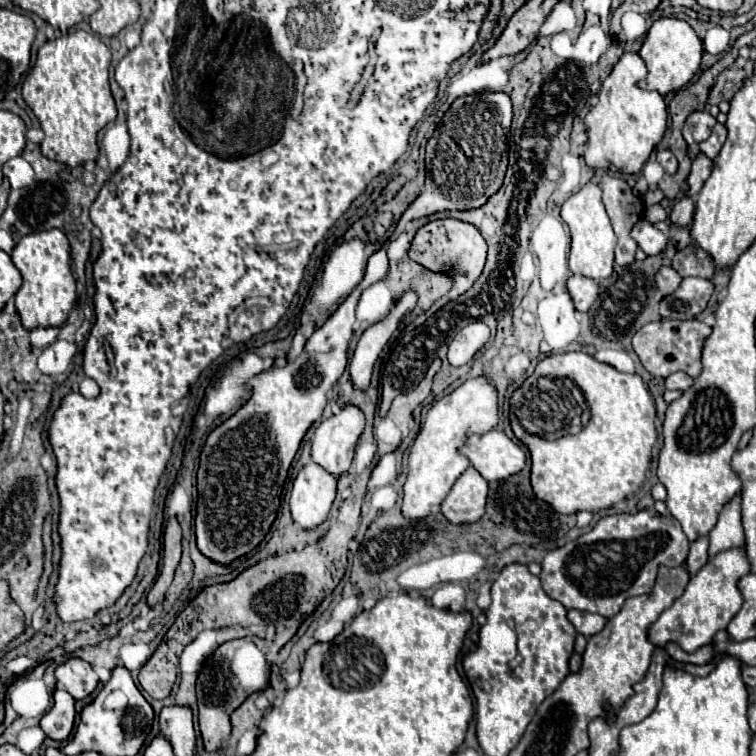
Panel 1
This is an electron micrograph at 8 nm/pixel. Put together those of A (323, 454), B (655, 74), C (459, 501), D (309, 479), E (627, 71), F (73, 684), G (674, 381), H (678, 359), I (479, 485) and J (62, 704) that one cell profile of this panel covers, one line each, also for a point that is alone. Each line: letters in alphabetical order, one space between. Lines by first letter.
A
B
C I
D
E
F
G
H
J

